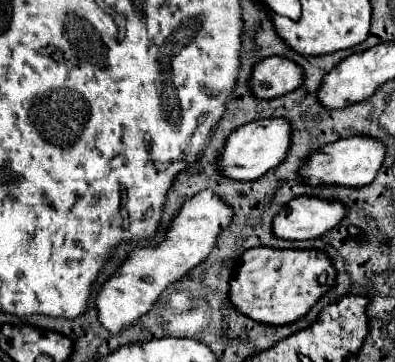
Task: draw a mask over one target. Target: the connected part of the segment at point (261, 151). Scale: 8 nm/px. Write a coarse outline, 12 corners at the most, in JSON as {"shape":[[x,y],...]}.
{"shape":[[261,119],[233,131],[221,173],[253,181],[285,161],[293,127]]}

